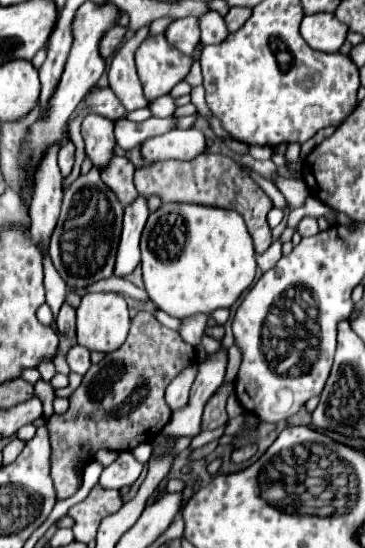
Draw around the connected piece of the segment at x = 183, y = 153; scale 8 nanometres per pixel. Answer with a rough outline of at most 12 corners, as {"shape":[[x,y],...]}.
{"shape":[[173,130],[141,144],[147,162],[193,160],[207,150],[203,132]]}

